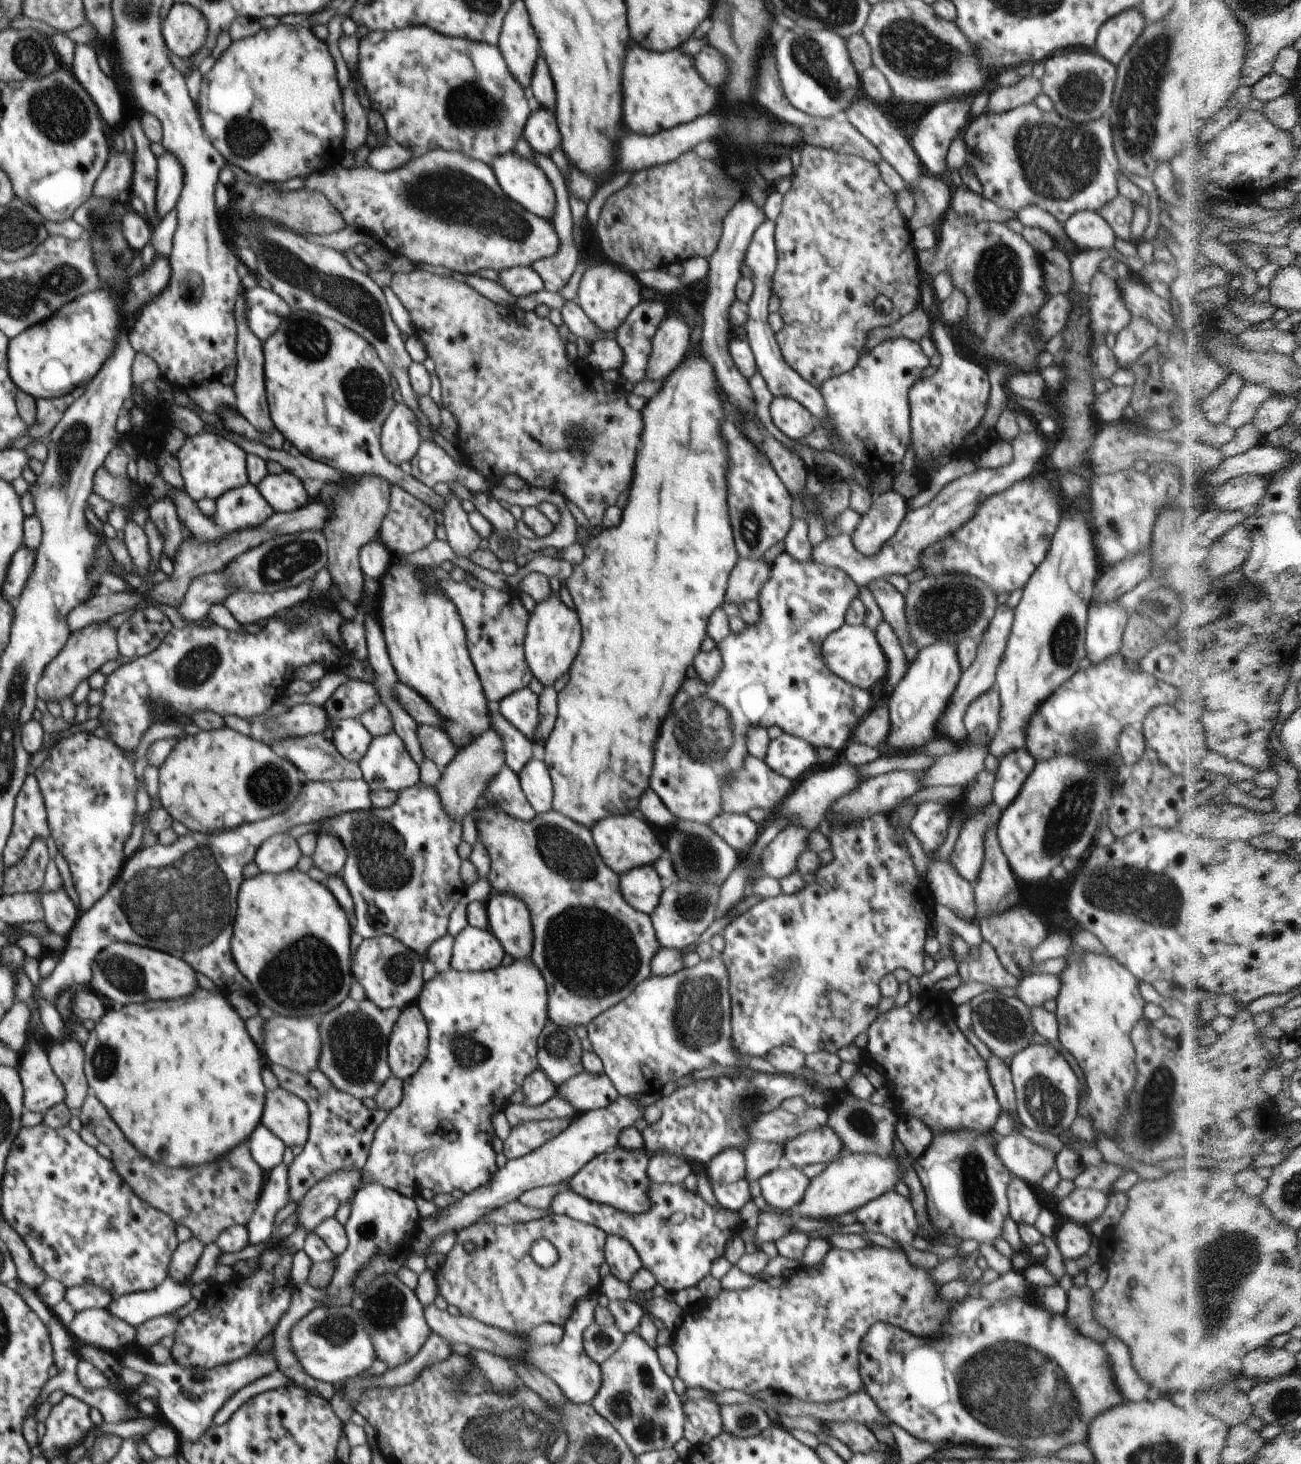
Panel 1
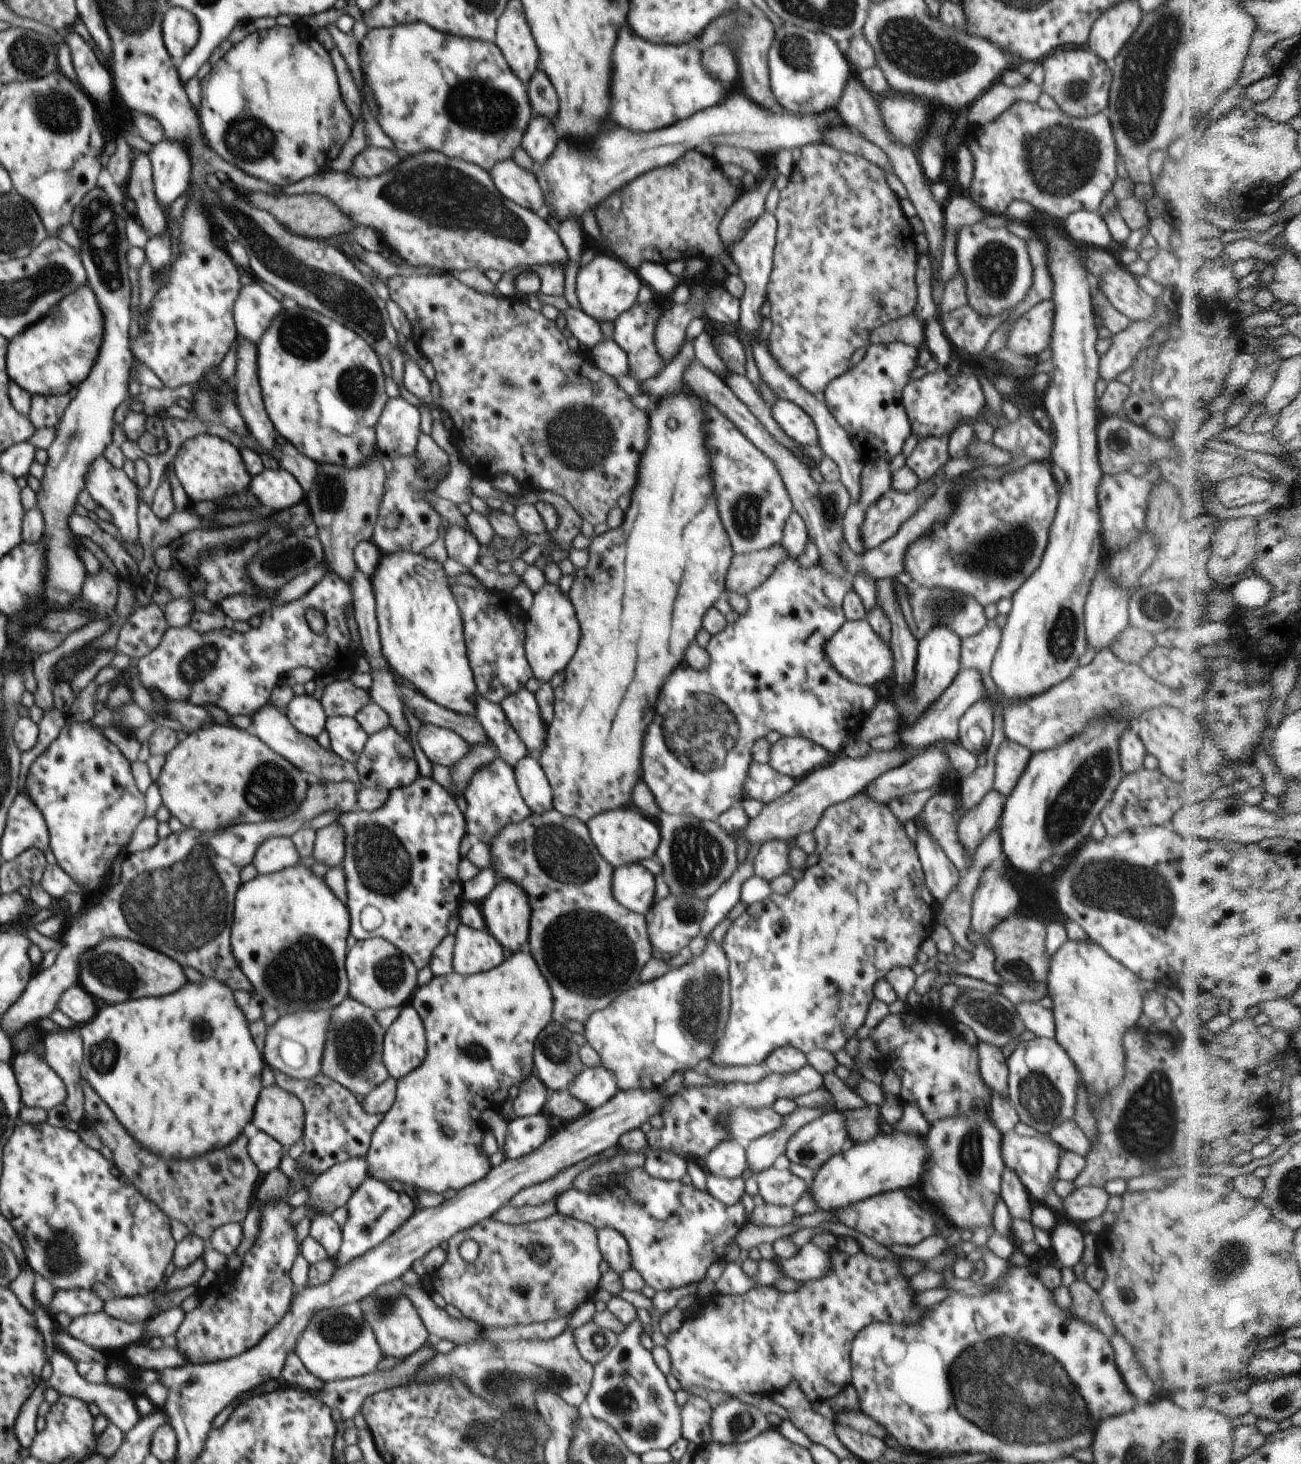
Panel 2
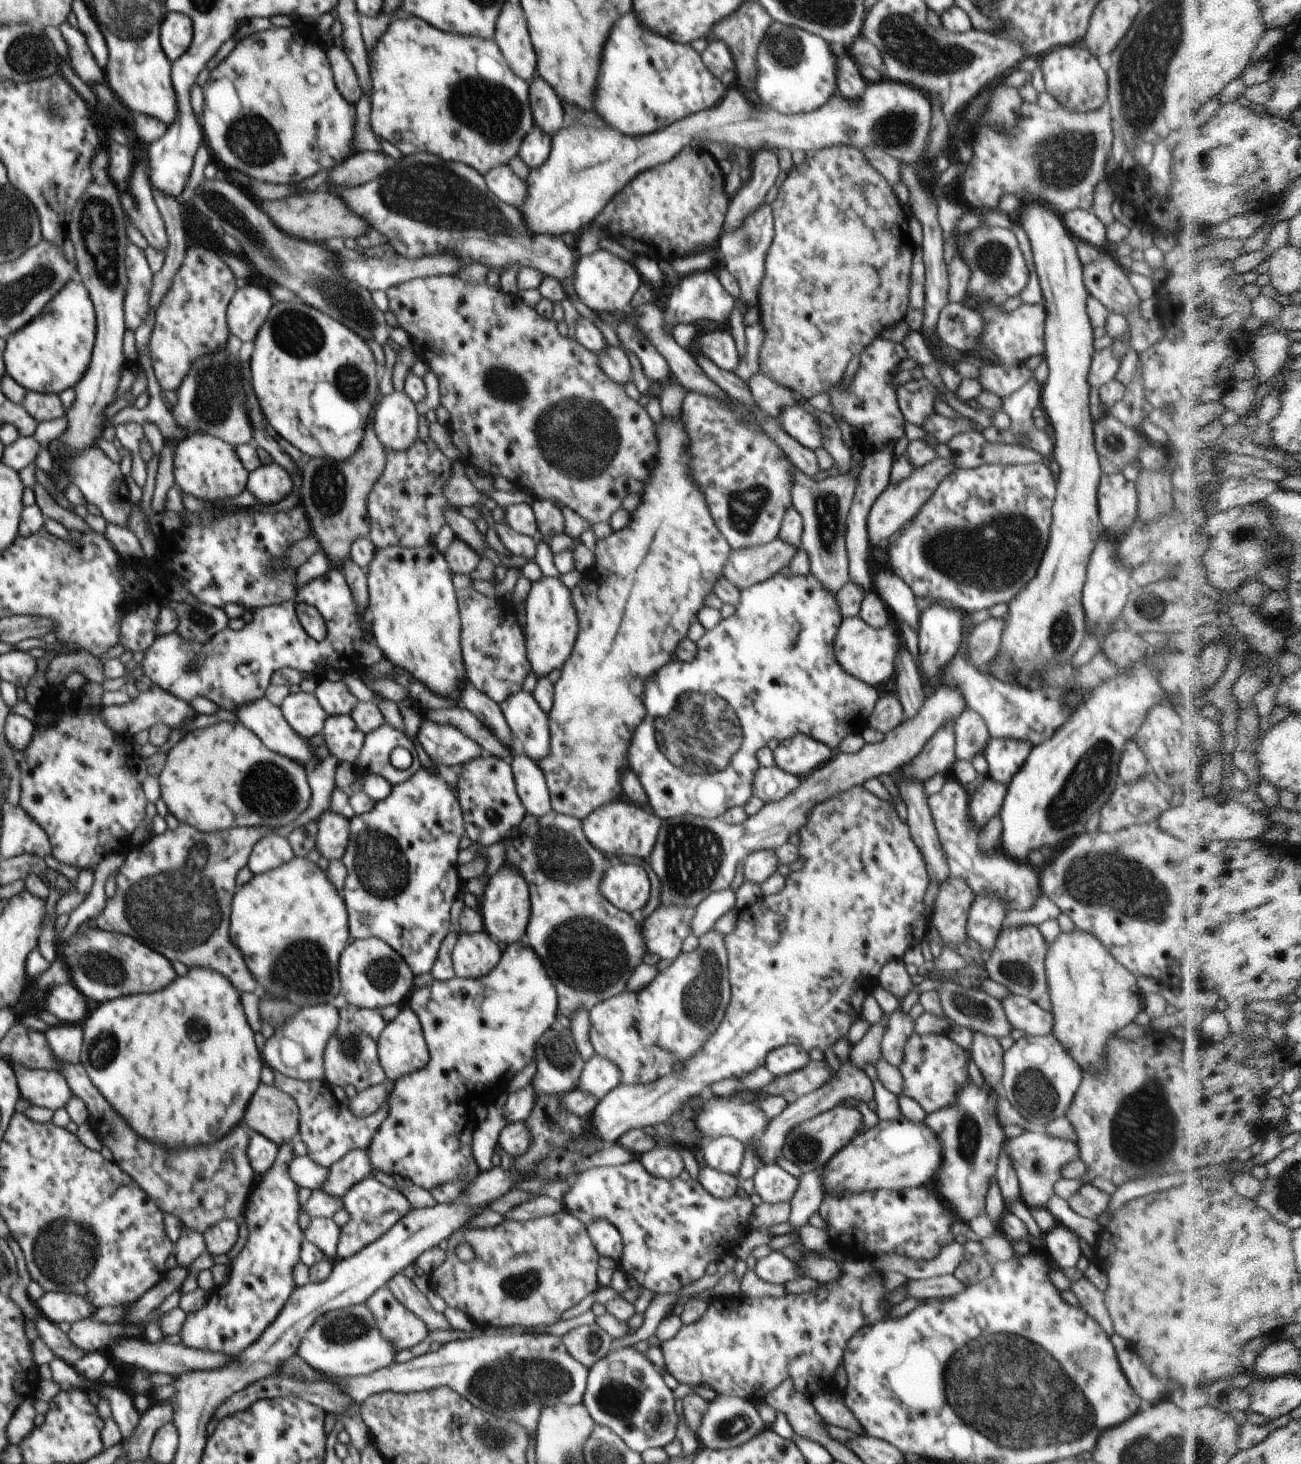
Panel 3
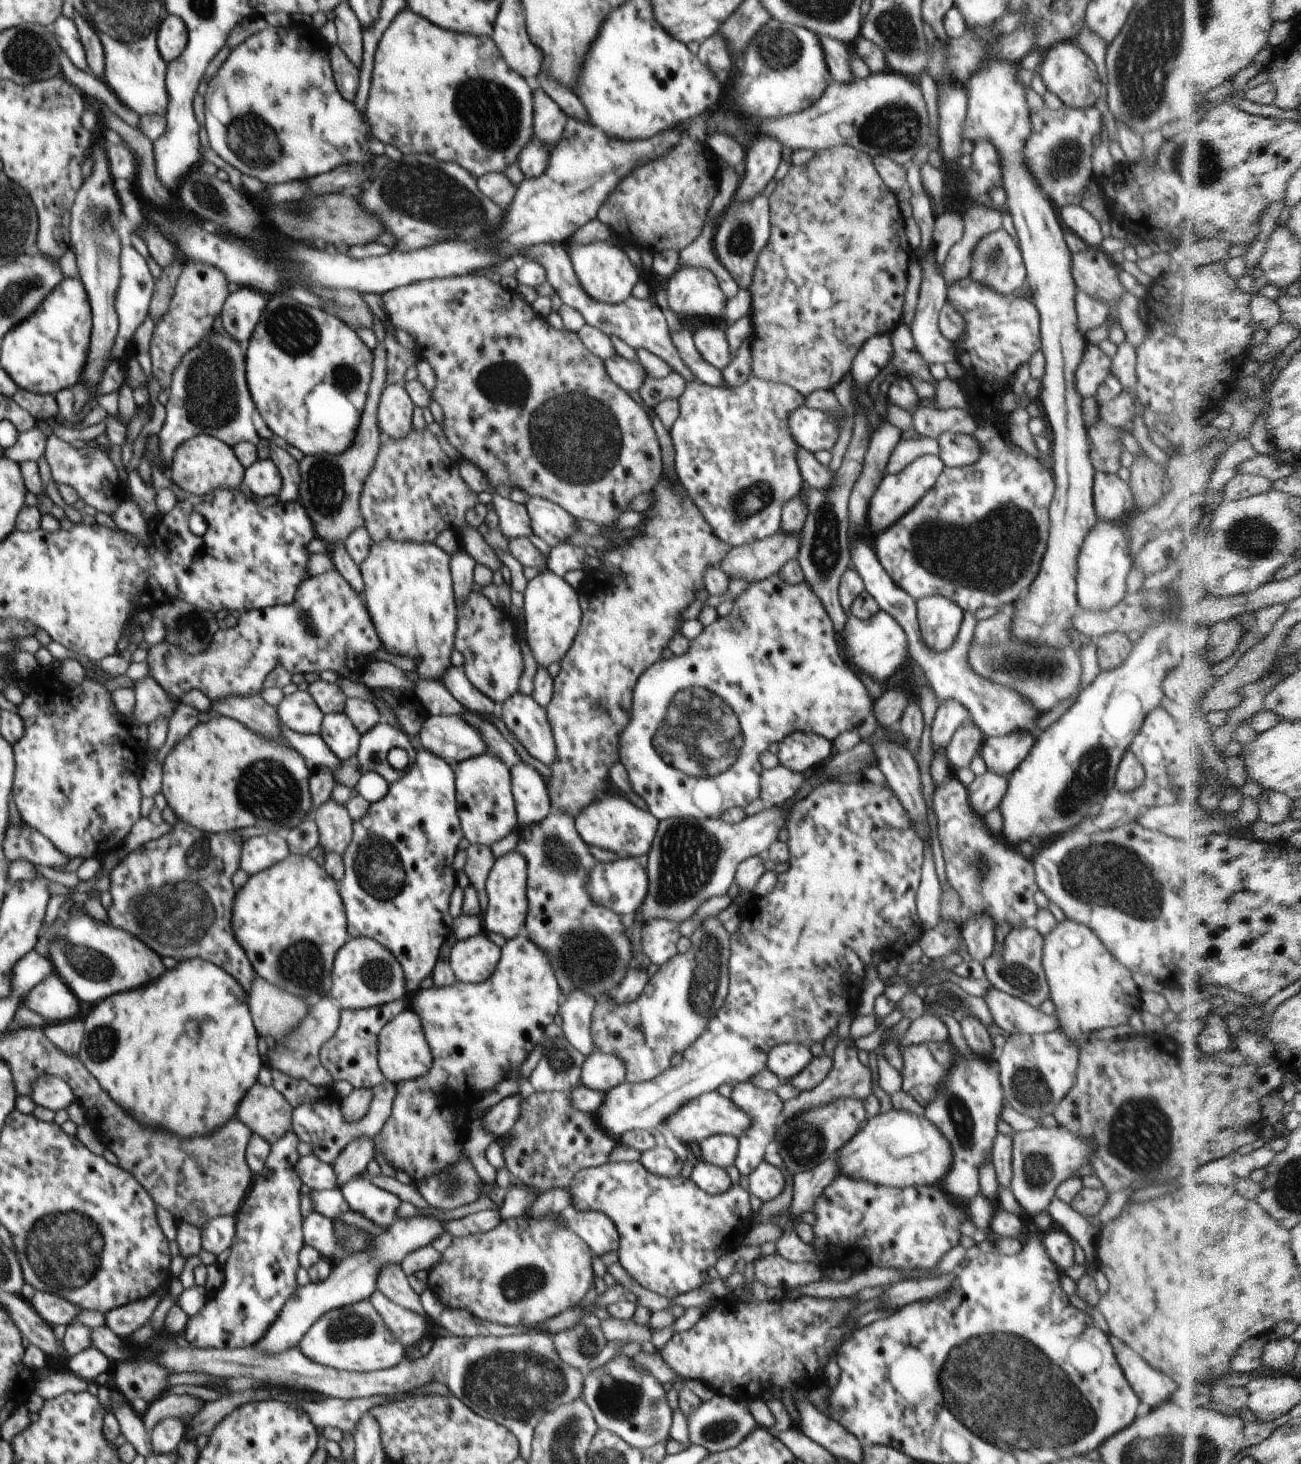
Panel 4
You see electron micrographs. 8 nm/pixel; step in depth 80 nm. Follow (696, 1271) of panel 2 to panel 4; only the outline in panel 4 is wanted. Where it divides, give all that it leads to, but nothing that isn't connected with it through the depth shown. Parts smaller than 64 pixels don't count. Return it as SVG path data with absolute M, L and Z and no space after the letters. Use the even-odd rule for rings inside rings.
M640 1160L619 1163L606 1162L597 1167L580 1169L570 1181L568 1191L571 1194L571 1204L578 1212L583 1213L586 1210L598 1211L610 1217L620 1235L619 1249L617 1250L619 1263L640 1286L650 1289L652 1292L666 1297L668 1300L676 1298L679 1294L694 1290L694 1288L701 1287L708 1278L708 1268L714 1266L722 1254L726 1254L731 1249L738 1248L742 1244L742 1238L743 1236L748 1236L754 1217L754 1212L752 1211L752 1207L750 1207L750 1194L740 1186L731 1186L725 1193L712 1196L705 1190L702 1190L690 1177L684 1178L682 1175L678 1175L677 1177L656 1176L648 1172Z

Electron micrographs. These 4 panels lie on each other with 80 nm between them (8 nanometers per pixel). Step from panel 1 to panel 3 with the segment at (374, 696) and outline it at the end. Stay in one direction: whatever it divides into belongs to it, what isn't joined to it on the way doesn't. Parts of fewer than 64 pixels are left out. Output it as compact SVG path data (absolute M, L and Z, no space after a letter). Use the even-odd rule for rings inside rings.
M343 680L320 682L315 695L328 717L330 715L350 715L359 701Z

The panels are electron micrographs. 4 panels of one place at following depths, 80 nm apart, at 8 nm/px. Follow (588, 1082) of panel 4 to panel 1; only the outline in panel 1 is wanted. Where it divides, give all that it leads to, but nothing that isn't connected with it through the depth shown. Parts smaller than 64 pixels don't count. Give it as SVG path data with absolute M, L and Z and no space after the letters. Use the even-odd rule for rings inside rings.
M586 1070L564 1081L560 1088L556 1088L556 1094L567 1100L578 1113L608 1106L619 1097L606 1074L593 1075Z

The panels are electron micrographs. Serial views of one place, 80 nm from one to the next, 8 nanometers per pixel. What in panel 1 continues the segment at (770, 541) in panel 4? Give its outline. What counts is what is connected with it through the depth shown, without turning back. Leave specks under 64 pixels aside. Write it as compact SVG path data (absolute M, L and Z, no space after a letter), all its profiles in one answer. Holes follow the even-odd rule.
M740 556L729 576L725 601L741 605L757 599L762 586L770 578L771 568L771 564L764 562L763 558Z

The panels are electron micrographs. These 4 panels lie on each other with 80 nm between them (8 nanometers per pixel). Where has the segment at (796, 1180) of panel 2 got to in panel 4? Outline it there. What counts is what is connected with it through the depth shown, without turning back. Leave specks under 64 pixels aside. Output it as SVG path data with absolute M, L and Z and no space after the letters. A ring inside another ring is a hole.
M765 1160L752 1172L748 1180L750 1181L749 1194L754 1194L762 1202L776 1198L787 1184L791 1184L778 1167Z

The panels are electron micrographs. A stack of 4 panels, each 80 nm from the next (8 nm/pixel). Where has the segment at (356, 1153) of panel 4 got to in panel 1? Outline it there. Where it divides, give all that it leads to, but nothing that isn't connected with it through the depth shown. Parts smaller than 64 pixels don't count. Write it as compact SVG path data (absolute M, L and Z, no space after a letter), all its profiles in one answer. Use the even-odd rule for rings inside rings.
M361 1170L340 1171L323 1178L297 1202L297 1228L314 1232L322 1221L335 1216L338 1206L352 1200L360 1186Z

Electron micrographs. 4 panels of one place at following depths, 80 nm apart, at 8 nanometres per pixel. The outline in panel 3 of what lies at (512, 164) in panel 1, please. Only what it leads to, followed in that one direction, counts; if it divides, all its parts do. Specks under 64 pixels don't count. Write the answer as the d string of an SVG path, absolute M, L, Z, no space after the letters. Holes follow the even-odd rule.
M498 165L484 175L487 187L496 198L519 209L528 194L527 184L508 165Z

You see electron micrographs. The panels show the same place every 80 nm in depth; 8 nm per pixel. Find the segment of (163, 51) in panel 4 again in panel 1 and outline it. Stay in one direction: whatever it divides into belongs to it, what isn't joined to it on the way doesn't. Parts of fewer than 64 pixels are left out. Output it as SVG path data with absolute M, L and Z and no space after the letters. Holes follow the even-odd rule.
M174 3L167 18L162 23L162 34L165 45L177 57L186 59L198 53L207 42L209 34L209 22L204 18L205 14L188 3Z

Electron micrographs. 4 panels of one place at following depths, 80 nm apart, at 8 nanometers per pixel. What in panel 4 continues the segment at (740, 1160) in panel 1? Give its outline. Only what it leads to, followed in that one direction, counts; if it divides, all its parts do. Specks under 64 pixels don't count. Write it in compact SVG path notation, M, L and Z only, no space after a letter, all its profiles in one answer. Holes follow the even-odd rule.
M716 1135L714 1137L708 1137L699 1146L704 1161L724 1170L728 1166L735 1164L739 1147L736 1137L732 1135Z

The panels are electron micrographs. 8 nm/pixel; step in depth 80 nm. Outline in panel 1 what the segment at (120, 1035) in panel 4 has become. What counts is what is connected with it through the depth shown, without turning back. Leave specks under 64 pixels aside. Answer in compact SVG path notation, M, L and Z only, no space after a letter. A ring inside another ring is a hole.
M198 987L191 995L184 998L170 999L169 1001L146 1000L146 1002L126 1006L124 1008L124 1020L122 1020L122 1008L120 1010L108 1009L107 1013L96 1023L95 1028L89 1032L89 1039L83 1046L85 1054L83 1069L90 1090L106 1107L108 1114L120 1127L132 1146L135 1146L140 1154L149 1158L153 1163L160 1162L168 1168L186 1168L216 1162L218 1158L223 1157L239 1144L246 1142L254 1129L261 1124L265 1094L268 1090L261 1077L262 1056L260 1056L260 1049L250 1037L242 1018L227 1001L226 994L218 988L206 990Z

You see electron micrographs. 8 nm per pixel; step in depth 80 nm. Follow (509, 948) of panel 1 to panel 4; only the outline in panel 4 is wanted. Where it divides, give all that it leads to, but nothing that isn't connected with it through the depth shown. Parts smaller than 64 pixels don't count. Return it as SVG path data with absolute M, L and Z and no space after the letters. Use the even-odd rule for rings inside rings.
M515 850L495 860L485 882L487 892L487 907L481 912L484 931L500 934L505 940L513 939L524 933L527 919L527 862L522 854Z

